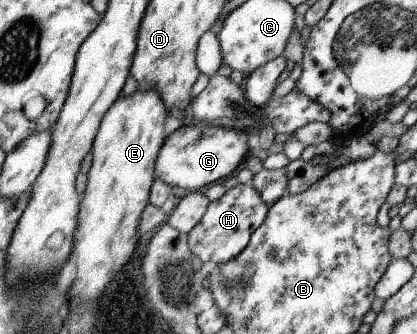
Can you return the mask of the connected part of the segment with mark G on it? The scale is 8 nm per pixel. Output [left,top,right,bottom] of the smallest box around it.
[154,124,252,193]

